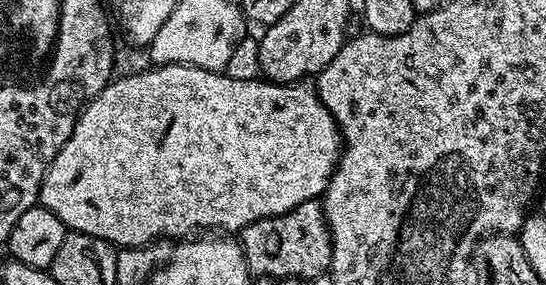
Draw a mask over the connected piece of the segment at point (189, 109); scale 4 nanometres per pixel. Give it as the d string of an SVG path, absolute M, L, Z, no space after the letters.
M161 64L148 66L145 72L132 72L129 76L117 75L109 80L108 85L93 100L84 105L80 115L76 117L76 125L70 138L46 170L40 187L39 207L54 213L64 224L65 229L102 238L117 249L122 249L143 248L144 245L159 241L161 238L172 238L168 236L184 238L189 234L199 233L196 232L199 228L219 230L224 234L236 234L240 229L250 226L250 222L281 216L294 210L294 206L302 202L323 197L330 178L336 170L336 163L340 161L342 141L340 130L336 127L336 120L316 95L315 87L308 82L273 84L267 78L239 80L236 76L228 75L224 72L211 72L185 64Z

